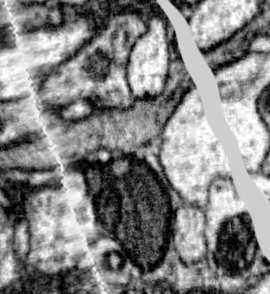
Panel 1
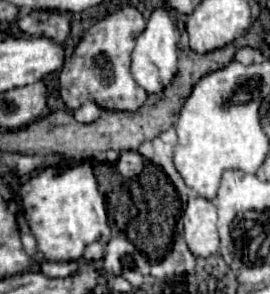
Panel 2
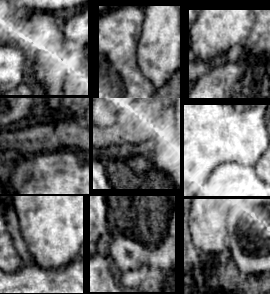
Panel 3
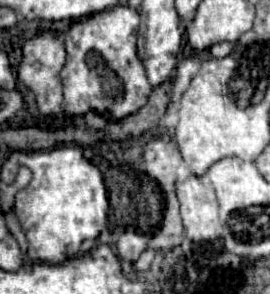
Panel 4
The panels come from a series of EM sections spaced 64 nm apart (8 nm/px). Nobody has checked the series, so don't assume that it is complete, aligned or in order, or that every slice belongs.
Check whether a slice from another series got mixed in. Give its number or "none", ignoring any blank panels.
none

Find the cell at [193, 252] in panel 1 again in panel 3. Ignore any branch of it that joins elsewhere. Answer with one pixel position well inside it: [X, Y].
[207, 225]

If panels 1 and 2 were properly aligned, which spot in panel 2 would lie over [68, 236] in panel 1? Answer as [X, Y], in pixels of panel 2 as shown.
[73, 226]

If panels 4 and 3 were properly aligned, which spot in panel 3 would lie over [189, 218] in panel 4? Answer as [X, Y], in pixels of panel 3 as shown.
[197, 225]

